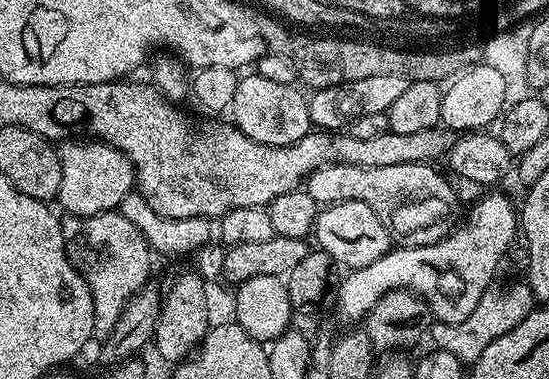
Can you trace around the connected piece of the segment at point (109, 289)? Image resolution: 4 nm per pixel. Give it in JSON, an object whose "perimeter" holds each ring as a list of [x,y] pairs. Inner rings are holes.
{"perimeter":[[[121,212],[100,213],[90,217],[66,216],[61,221],[69,262],[81,272],[93,300],[93,328],[107,335],[115,327],[125,304],[146,288],[151,250],[147,239]]]}

